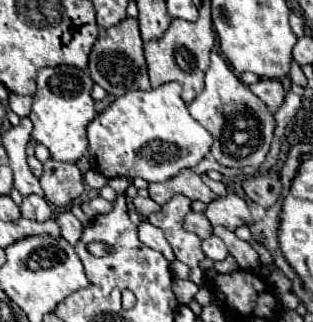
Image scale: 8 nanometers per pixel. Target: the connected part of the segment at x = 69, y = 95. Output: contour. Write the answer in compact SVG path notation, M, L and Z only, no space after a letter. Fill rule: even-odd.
M56 66L38 70L38 90L34 94L34 104L30 120L34 124L32 138L38 144L44 144L54 160L60 162L78 162L88 150L86 126L96 118L96 108L92 100L94 80L86 70L74 66Z

